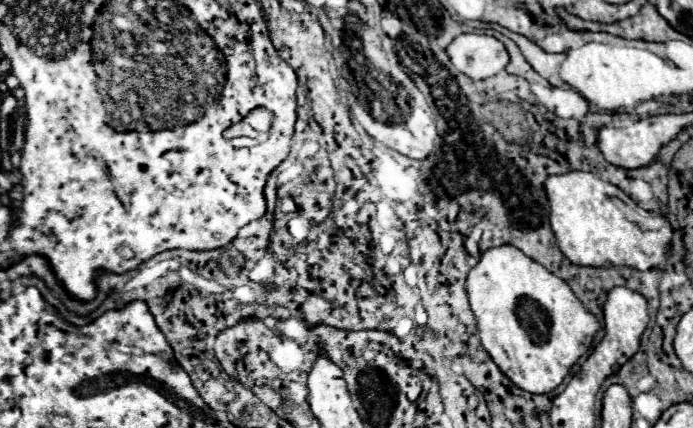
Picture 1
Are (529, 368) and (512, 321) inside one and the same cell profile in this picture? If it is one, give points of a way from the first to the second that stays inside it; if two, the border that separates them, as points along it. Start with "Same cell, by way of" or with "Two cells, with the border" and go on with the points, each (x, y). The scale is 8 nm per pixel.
Same cell, by way of (525, 363)

